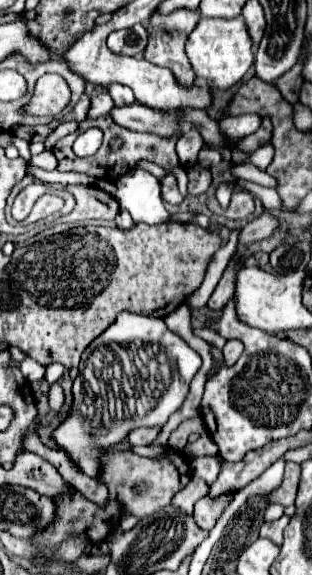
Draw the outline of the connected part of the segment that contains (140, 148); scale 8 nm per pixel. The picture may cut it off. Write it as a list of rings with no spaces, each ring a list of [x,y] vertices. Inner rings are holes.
[[[100,116],[98,120],[92,120],[92,122],[90,122],[90,120],[84,120],[84,122],[80,122],[80,128],[82,128],[82,126],[86,126],[86,128],[98,126],[98,128],[104,132],[104,142],[102,142],[100,150],[98,150],[94,156],[80,158],[80,156],[76,156],[74,150],[72,150],[72,144],[74,144],[74,140],[76,140],[76,134],[70,134],[70,136],[62,138],[62,140],[54,146],[54,150],[52,150],[54,156],[58,158],[58,170],[60,170],[60,172],[64,172],[64,170],[74,170],[74,172],[84,172],[84,174],[88,174],[88,176],[92,176],[92,178],[98,178],[98,180],[116,182],[116,180],[122,178],[124,174],[128,174],[130,170],[136,170],[136,166],[138,166],[140,160],[148,160],[148,162],[154,162],[154,164],[162,166],[162,168],[168,172],[168,174],[164,174],[164,176],[160,178],[162,198],[164,198],[166,202],[170,202],[170,204],[180,204],[180,202],[184,200],[184,196],[178,192],[176,176],[172,174],[174,168],[182,166],[180,160],[178,160],[178,154],[176,154],[176,142],[178,142],[178,138],[180,138],[178,134],[174,134],[174,136],[158,136],[158,134],[152,134],[152,132],[126,130],[126,128],[118,126],[116,122],[112,122],[112,118],[108,118],[108,116]],[[112,134],[120,134],[122,140],[124,140],[122,150],[118,150],[118,152],[110,152],[110,150],[108,150],[108,142],[110,142]]]

